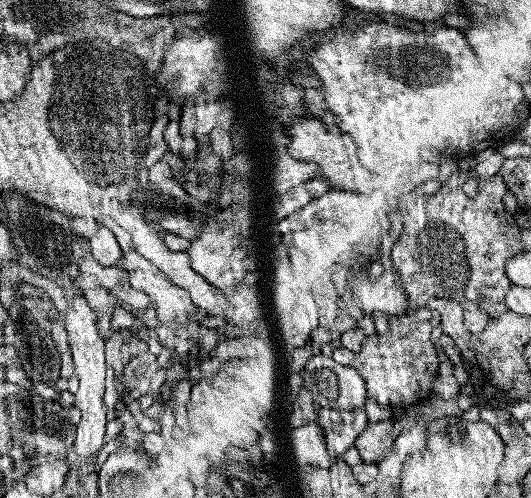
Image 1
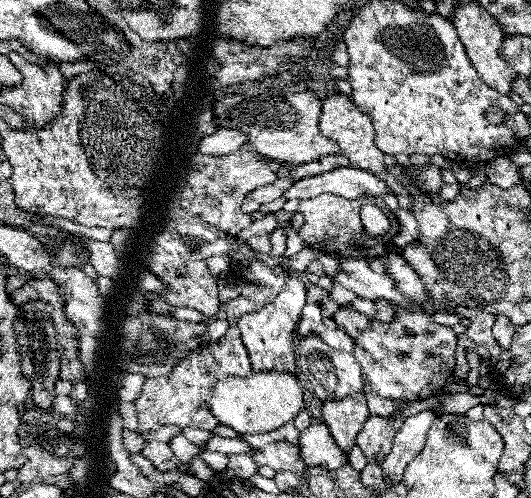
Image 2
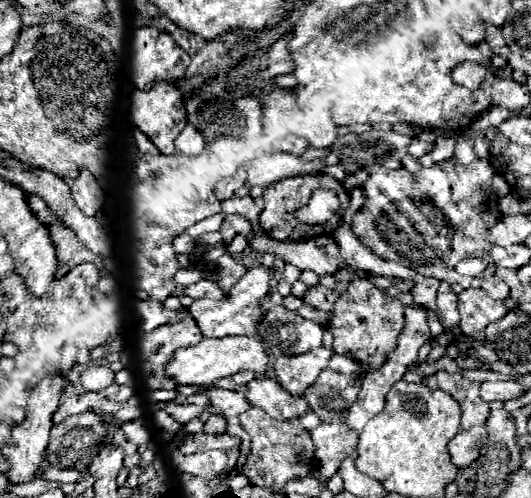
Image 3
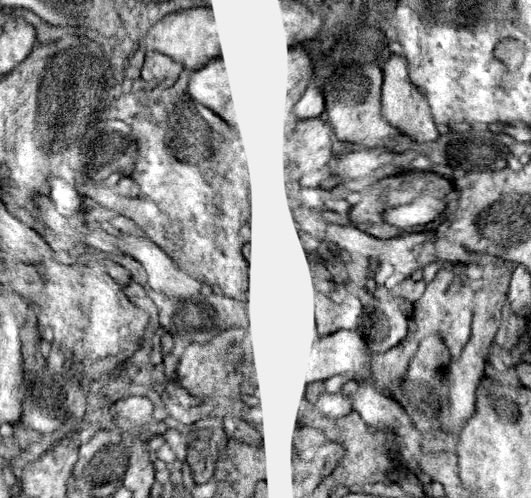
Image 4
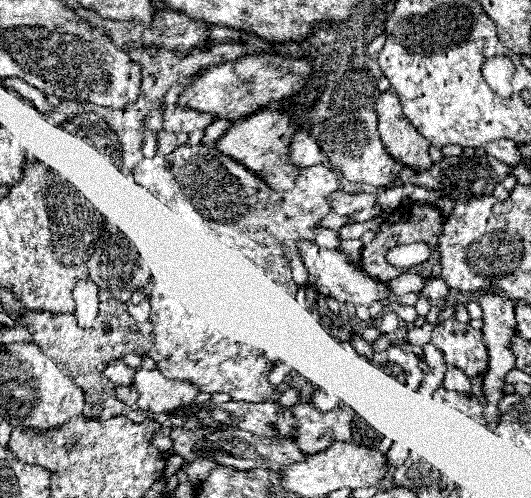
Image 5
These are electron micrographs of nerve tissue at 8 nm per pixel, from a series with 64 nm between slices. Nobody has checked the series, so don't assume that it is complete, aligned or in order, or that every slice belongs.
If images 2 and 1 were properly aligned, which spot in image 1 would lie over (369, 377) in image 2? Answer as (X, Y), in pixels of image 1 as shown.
(369, 386)

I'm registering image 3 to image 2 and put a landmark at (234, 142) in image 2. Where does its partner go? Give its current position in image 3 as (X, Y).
(197, 145)

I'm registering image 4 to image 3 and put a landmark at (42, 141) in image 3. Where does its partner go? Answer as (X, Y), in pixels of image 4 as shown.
(25, 155)

